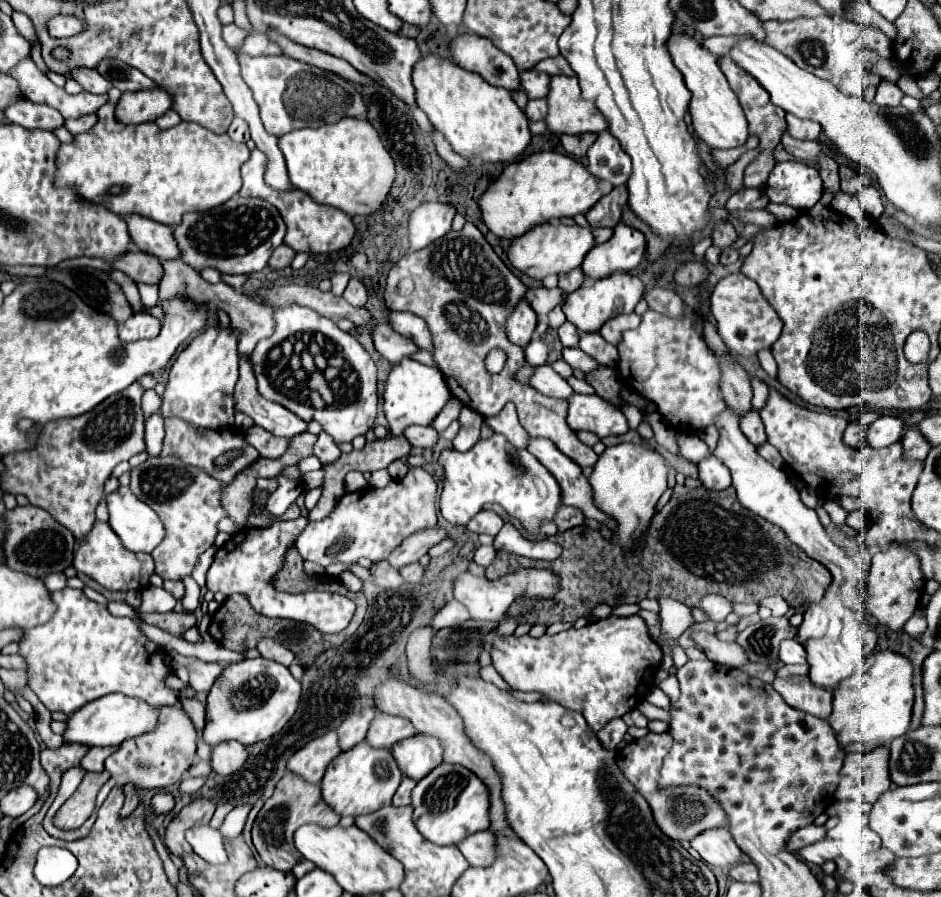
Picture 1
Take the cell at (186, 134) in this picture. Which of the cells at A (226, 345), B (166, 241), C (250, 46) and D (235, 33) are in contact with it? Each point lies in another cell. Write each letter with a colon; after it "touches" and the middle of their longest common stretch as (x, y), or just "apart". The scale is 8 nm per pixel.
A: apart
B: touches (151, 219)
C: apart
D: apart

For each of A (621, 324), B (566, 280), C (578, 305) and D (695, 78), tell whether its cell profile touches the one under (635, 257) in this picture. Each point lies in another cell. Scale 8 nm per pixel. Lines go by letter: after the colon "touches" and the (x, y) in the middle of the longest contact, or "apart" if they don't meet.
A: apart
B: touches (583, 272)
C: touches (608, 274)
D: apart

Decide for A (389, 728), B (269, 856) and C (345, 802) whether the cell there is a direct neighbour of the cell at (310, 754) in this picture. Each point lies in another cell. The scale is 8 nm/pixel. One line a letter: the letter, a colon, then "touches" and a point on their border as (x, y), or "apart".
A: apart
B: touches (302, 777)
C: touches (328, 765)

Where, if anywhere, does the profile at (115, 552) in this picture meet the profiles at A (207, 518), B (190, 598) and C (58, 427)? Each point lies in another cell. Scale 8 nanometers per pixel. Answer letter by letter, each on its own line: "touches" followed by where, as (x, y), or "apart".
A: touches (153, 562)
B: apart
C: touches (88, 531)

